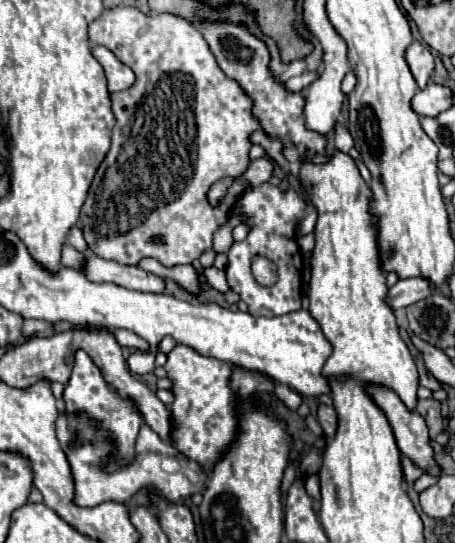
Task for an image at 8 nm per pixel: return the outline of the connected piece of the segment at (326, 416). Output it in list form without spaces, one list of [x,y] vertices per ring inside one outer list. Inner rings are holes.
[[[320,403],[320,407],[318,407],[318,423],[320,423],[322,431],[326,433],[326,437],[332,439],[334,433],[336,433],[336,425],[338,425],[334,407],[330,407],[330,405],[322,405],[322,403]]]

